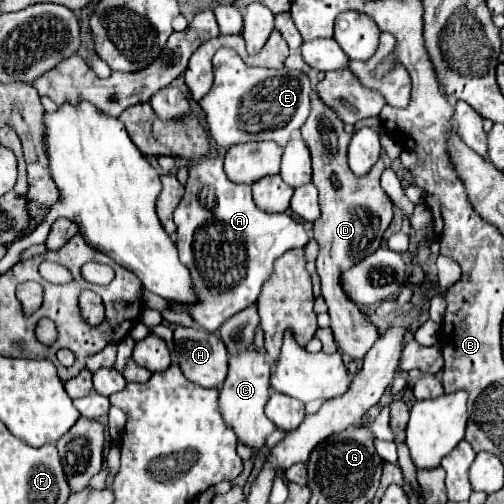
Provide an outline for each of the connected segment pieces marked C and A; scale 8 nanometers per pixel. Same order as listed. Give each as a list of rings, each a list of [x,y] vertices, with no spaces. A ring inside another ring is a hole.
[[[251,344],[239,354],[229,356],[229,374],[219,394],[219,410],[223,414],[223,420],[233,428],[233,432],[243,444],[255,450],[261,450],[265,438],[275,430],[275,424],[263,412],[269,400],[269,376],[271,376],[271,366],[265,354]]]
[[[203,158],[189,166],[189,180],[185,186],[185,196],[173,213],[177,226],[177,252],[179,260],[189,266],[195,302],[169,302],[169,306],[177,312],[187,312],[195,320],[195,324],[211,334],[219,332],[225,320],[235,316],[237,312],[253,306],[261,294],[265,280],[273,274],[275,260],[291,248],[301,248],[307,244],[309,236],[305,234],[303,222],[297,222],[291,214],[279,212],[269,214],[255,206],[251,198],[251,186],[235,184],[227,178],[223,170],[221,158]]]

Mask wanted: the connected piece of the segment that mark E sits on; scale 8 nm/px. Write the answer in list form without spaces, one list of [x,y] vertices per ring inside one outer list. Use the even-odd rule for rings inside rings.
[[[223,46],[213,56],[213,88],[201,98],[201,108],[207,114],[209,132],[223,148],[251,140],[273,140],[285,146],[293,132],[297,132],[309,116],[309,96],[313,82],[307,74],[281,68],[251,68],[241,56]]]

